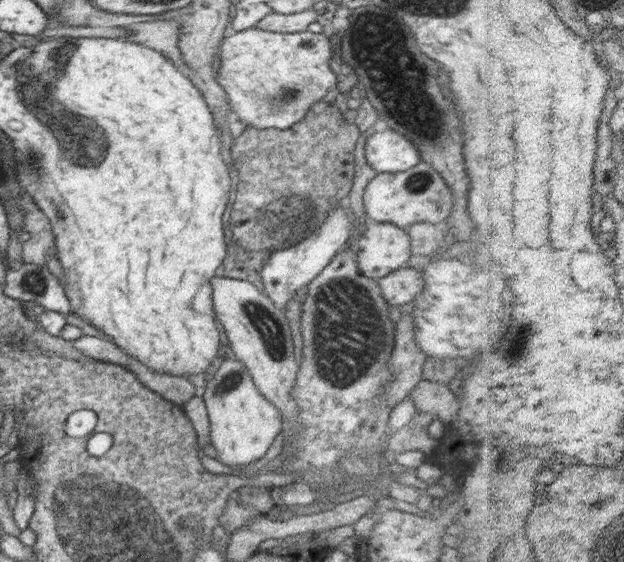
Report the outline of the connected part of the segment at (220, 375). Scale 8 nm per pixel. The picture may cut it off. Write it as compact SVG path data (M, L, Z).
M225 358L225 360L219 362L218 372L207 385L202 396L210 421L210 443L216 449L216 456L219 457L218 461L230 466L232 470L245 468L236 466L247 466L251 462L254 463L256 460L261 459L268 452L268 448L272 446L276 435L284 428L280 412L258 391L258 387L252 382L252 378L244 368L244 364L238 359Z

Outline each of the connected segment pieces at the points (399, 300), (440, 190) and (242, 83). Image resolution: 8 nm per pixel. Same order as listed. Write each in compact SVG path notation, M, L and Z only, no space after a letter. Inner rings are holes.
M408 265L378 278L377 281L390 309L411 302L422 292L425 283L421 271Z
M421 161L410 170L394 173L377 173L364 191L364 208L370 222L386 222L406 229L415 222L440 222L444 216L438 210L448 212L454 203L450 190L440 173L430 164Z
M259 28L242 30L222 42L222 64L217 81L228 94L232 120L240 120L248 126L257 126L259 129L280 128L286 130L304 120L310 107L320 101L330 88L336 86L336 74L330 69L332 58L332 44L324 32L312 33L308 30L297 33L266 32ZM308 84L308 102L300 102L306 96Z

